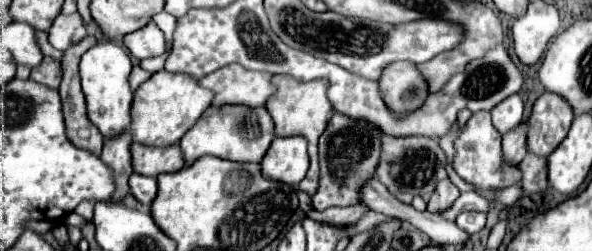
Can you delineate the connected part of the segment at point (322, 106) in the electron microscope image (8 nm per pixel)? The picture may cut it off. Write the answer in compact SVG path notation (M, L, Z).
M273 76L273 84L277 86L277 92L267 100L265 108L269 110L273 122L275 122L275 134L277 136L305 136L309 142L309 156L311 156L311 168L307 176L299 182L299 190L307 192L313 196L317 192L317 182L319 182L319 164L317 164L317 140L321 132L325 130L325 124L329 122L329 116L333 114L333 106L329 104L327 98L327 88L329 80L313 80L313 82L299 82L293 80L293 76Z

